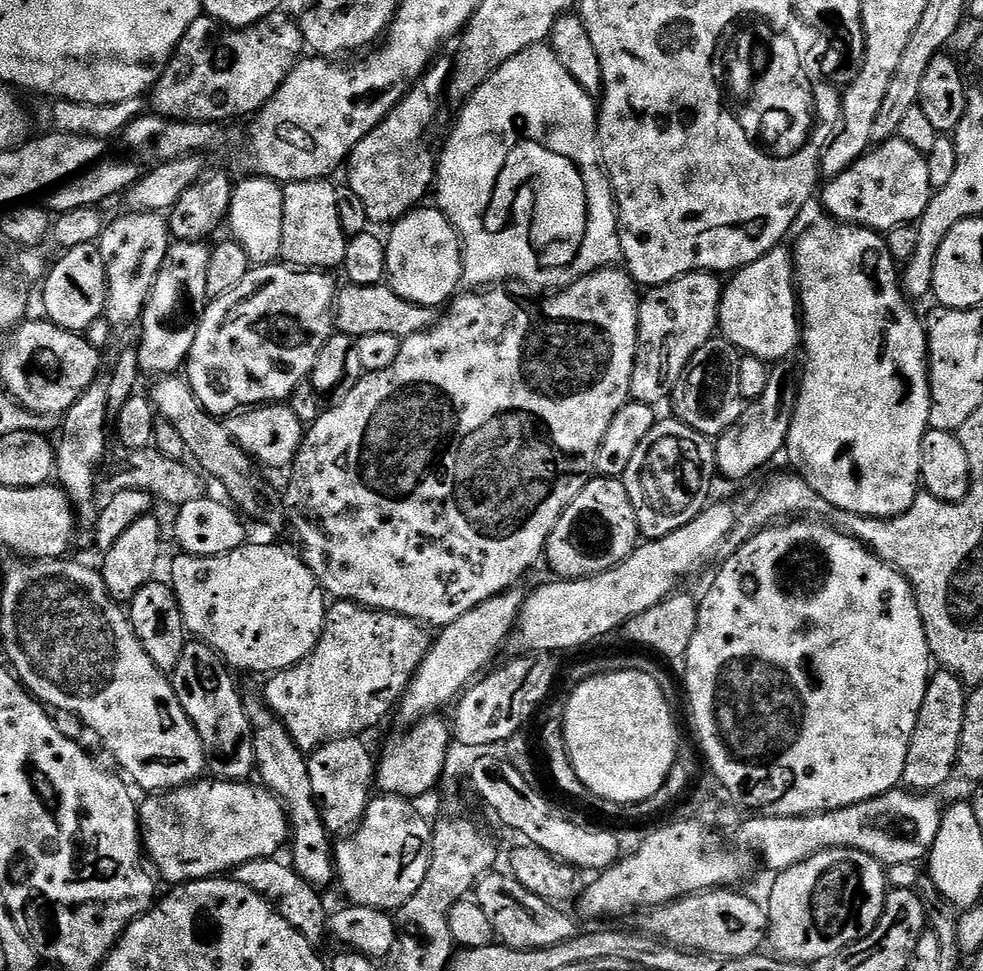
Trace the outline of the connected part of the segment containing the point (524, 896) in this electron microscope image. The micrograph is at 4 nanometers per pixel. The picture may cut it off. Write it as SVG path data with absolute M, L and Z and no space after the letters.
M500 870L489 872L477 882L474 898L482 910L486 910L486 918L490 918L490 926L496 931L496 940L508 948L558 946L558 942L566 942L578 931L575 915L567 916L563 907L538 898L538 894L530 894L526 886L519 884L510 874L504 873L503 876Z

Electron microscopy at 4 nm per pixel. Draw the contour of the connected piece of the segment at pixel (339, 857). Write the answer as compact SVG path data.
M377 795L369 799L368 809L359 828L351 834L345 835L344 840L334 848L334 872L338 877L338 884L344 887L349 901L358 906L383 908L385 910L399 910L422 886L422 878L426 878L426 870L430 870L432 857L432 829L433 825L415 808L411 799L403 796Z

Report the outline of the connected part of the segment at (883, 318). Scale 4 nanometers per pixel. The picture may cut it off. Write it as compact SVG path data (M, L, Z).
M823 218L813 228L808 228L800 236L794 247L794 271L798 285L798 308L802 313L802 352L808 355L808 373L803 373L800 396L796 400L796 409L790 422L786 457L792 464L797 464L799 475L826 502L835 508L841 508L854 514L873 516L890 520L900 516L914 502L922 488L920 479L920 459L922 442L933 423L932 384L928 380L928 333L922 316L912 309L913 301L906 295L902 283L902 272L898 262L890 254L887 239L874 228L864 228L860 224L841 224L839 220Z

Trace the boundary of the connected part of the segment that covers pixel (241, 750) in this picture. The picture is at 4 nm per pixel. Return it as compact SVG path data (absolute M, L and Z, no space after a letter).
M199 642L185 643L182 658L178 658L178 666L170 673L178 702L200 735L207 771L218 780L244 782L256 772L256 755L250 708L244 705L235 678L222 657L209 644Z

